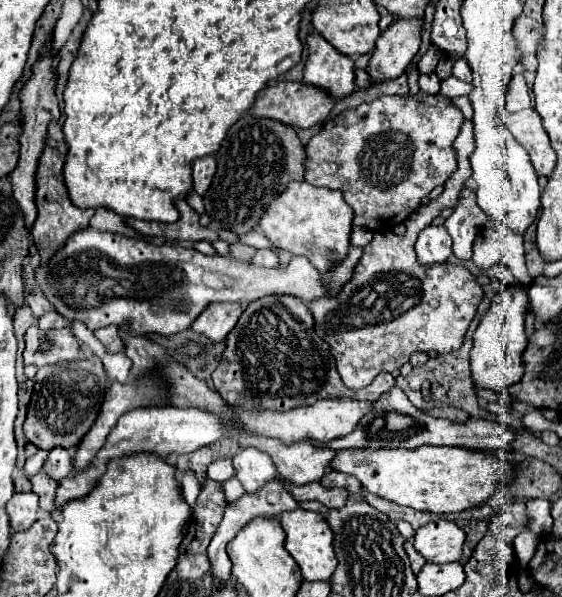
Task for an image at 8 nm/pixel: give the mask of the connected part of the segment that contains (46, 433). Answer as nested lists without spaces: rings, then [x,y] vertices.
[[[92,356],[90,360],[62,362],[56,366],[40,368],[36,374],[36,386],[24,422],[26,438],[40,450],[52,450],[56,446],[76,448],[86,432],[98,418],[104,394],[110,388],[102,360]]]

